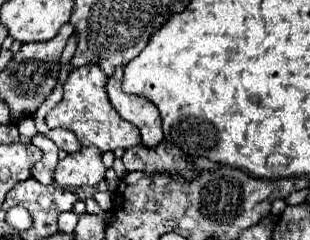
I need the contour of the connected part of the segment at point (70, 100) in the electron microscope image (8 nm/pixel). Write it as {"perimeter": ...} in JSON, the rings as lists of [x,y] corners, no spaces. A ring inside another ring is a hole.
{"perimeter":[[[88,65],[80,69],[72,69],[66,83],[64,83],[64,97],[62,101],[46,115],[48,127],[62,127],[72,131],[82,147],[98,147],[100,151],[116,151],[116,149],[130,149],[140,145],[138,129],[124,121],[108,101],[106,95],[106,75],[98,65]]]}

